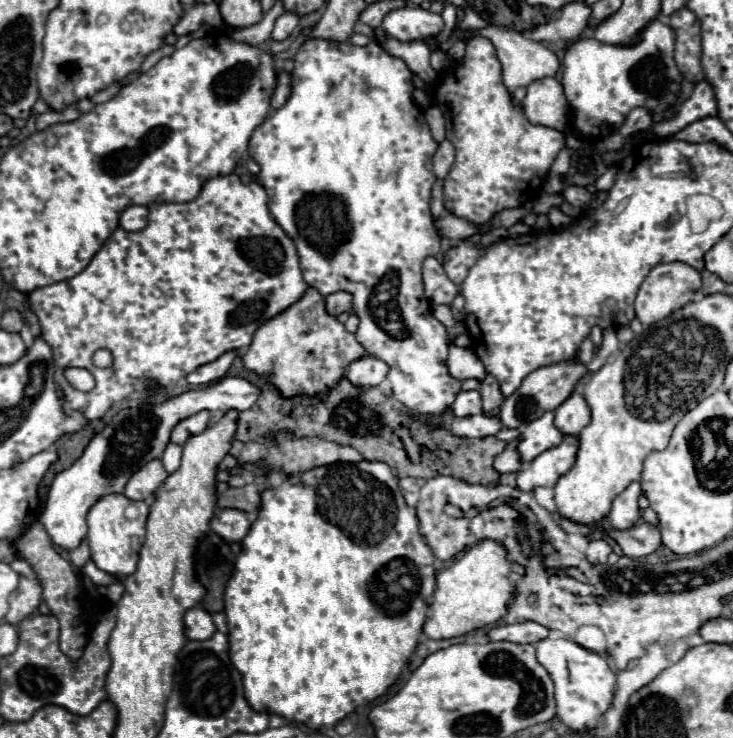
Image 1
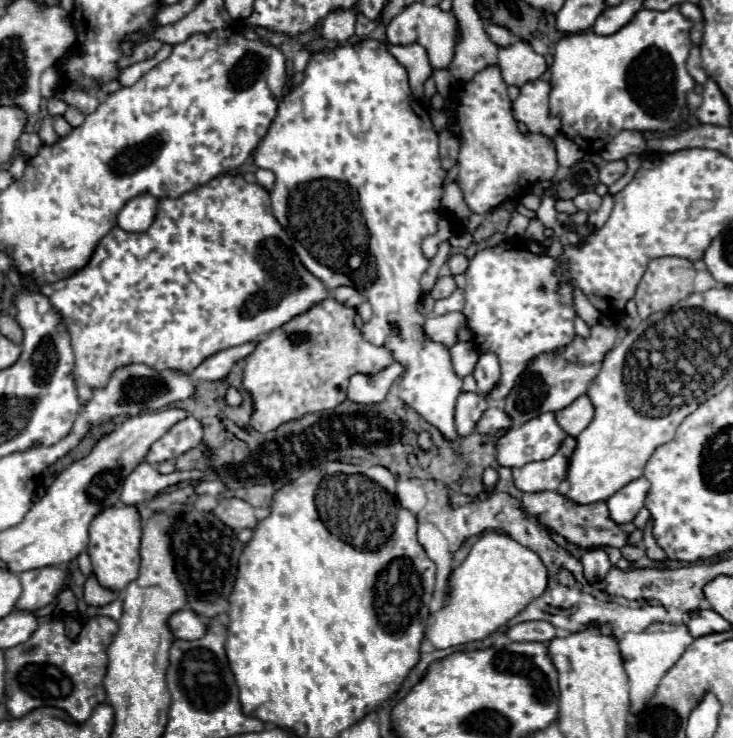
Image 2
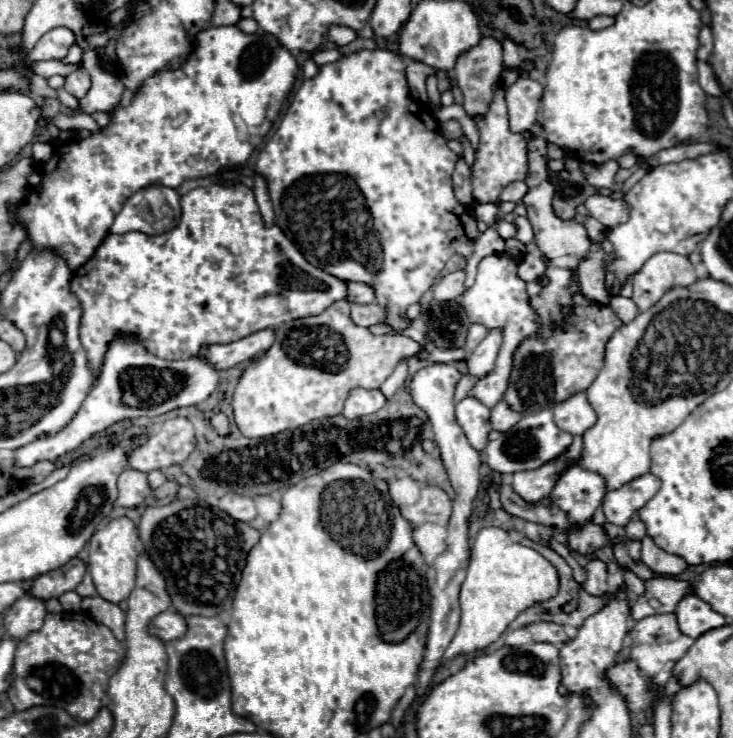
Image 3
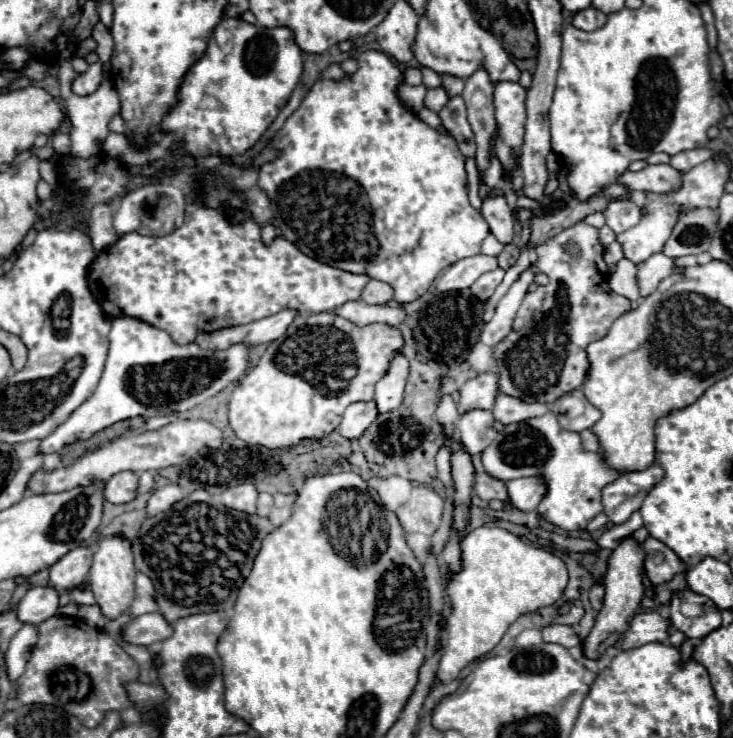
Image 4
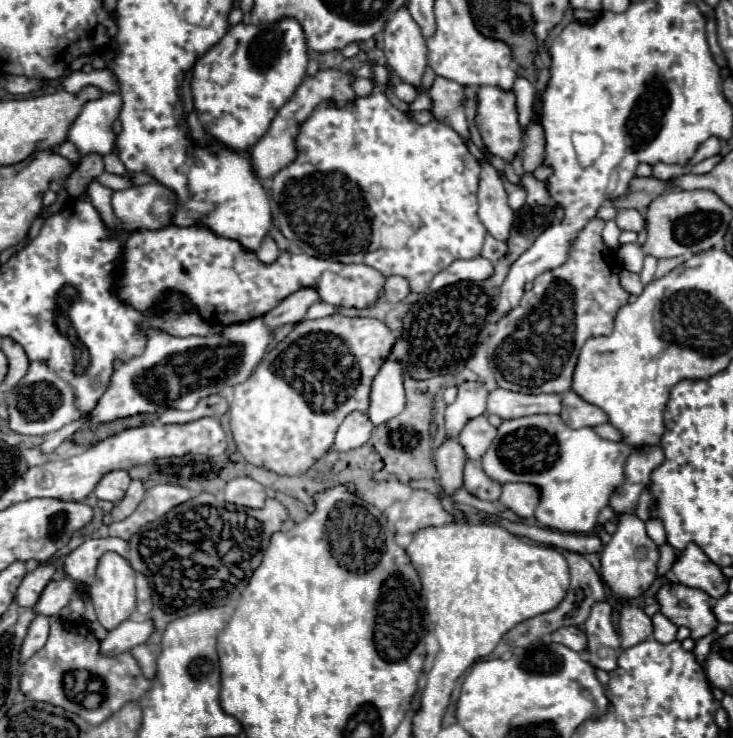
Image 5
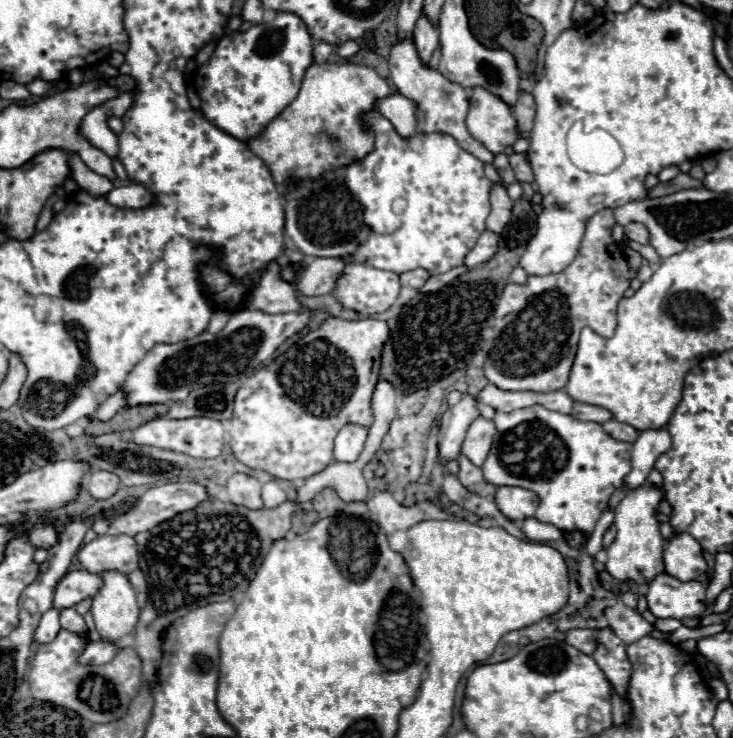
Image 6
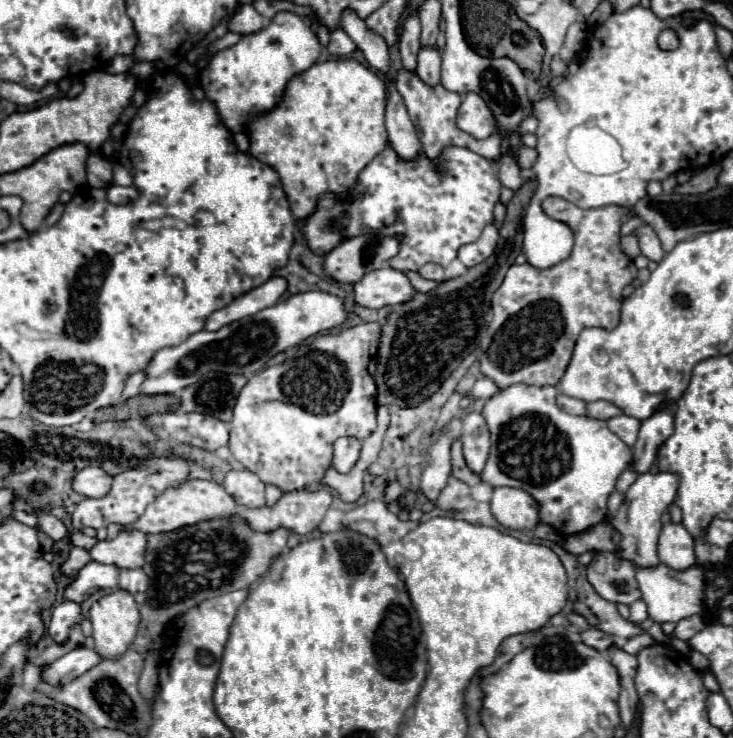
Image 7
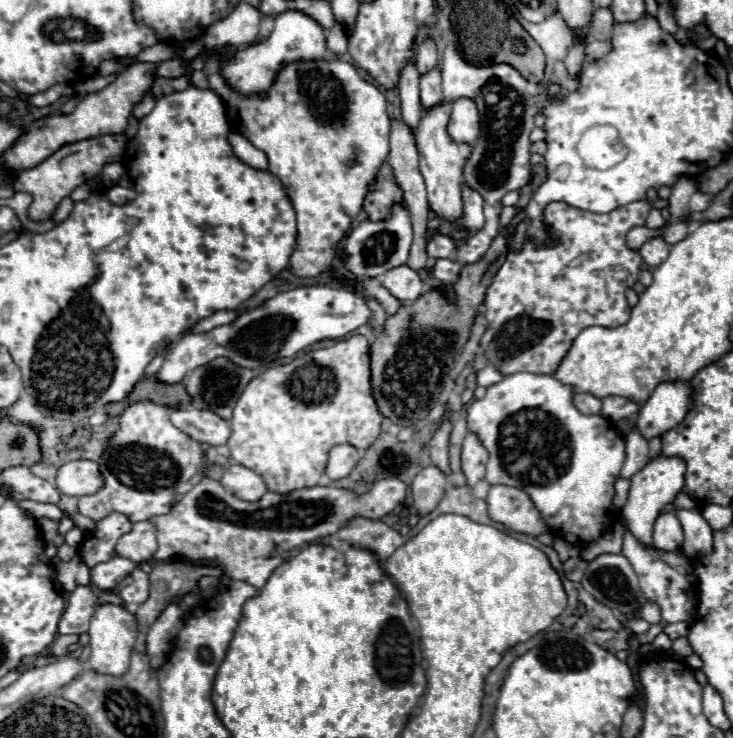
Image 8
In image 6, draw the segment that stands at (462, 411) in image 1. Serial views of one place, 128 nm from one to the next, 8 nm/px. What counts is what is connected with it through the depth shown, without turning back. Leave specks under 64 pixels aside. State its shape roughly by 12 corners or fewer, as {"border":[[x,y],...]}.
{"border":[[478,416],[462,454],[482,466],[494,440],[494,422]]}

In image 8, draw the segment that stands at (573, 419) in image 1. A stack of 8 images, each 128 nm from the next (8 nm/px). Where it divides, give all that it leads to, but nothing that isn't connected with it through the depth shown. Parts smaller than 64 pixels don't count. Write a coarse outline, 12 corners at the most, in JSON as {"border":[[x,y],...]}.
{"border":[[622,396],[602,400],[602,416],[612,422],[636,416],[640,406]]}

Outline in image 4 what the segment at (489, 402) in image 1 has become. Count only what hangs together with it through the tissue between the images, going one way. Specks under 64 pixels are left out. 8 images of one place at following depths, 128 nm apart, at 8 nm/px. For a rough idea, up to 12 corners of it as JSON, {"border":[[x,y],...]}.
{"border":[[530,268],[498,302],[480,342],[494,348],[512,330],[534,270]]}

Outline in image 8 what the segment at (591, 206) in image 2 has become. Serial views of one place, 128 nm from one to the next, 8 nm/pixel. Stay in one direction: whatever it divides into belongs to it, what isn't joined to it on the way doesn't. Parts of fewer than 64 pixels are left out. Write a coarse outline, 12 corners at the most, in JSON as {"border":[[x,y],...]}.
{"border":[[662,236],[650,238],[640,256],[648,266],[668,258],[670,246]]}

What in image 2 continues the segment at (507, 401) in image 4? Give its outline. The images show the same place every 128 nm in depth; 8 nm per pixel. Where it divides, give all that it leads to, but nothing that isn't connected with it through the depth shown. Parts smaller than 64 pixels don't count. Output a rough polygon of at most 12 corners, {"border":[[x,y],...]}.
{"border":[[488,408],[476,422],[476,432],[496,434],[512,420],[500,408]]}

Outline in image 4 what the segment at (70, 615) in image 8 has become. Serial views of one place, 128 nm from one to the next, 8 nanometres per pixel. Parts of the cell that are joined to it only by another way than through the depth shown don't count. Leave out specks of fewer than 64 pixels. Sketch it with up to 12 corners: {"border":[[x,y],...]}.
{"border":[[22,626],[4,654],[12,682],[24,674],[38,632]]}

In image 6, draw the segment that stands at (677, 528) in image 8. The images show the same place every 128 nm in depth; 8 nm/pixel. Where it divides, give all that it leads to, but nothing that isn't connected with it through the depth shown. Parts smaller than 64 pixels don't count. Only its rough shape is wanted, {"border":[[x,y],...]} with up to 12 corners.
{"border":[[674,536],[664,548],[664,566],[678,580],[708,584],[702,546]]}

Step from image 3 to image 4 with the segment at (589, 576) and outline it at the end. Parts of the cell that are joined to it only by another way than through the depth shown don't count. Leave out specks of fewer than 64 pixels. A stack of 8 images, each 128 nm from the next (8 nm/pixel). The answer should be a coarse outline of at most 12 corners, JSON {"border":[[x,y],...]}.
{"border":[[604,586],[590,588],[590,604],[594,610],[602,608]]}

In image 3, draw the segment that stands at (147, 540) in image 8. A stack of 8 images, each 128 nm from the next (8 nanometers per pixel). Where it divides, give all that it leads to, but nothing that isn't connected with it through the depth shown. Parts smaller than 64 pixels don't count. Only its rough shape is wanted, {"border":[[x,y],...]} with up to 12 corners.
{"border":[[72,558],[36,576],[28,594],[44,602],[80,584],[86,564]]}

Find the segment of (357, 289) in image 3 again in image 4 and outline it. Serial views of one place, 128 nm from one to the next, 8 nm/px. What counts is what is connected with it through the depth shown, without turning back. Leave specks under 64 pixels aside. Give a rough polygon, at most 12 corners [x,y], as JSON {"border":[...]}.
{"border":[[368,280],[360,300],[388,304],[394,292],[380,280]]}

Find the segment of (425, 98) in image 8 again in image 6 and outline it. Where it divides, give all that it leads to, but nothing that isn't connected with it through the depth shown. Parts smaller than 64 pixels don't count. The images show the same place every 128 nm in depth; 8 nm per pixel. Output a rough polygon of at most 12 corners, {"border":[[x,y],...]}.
{"border":[[420,14],[414,44],[424,62],[438,48],[438,30]]}

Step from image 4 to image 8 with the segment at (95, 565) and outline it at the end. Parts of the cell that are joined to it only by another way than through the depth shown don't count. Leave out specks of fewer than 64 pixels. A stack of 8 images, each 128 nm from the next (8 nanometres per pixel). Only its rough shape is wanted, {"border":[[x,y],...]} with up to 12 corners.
{"border":[[100,604],[90,620],[88,666],[122,676],[138,636],[136,616]]}

